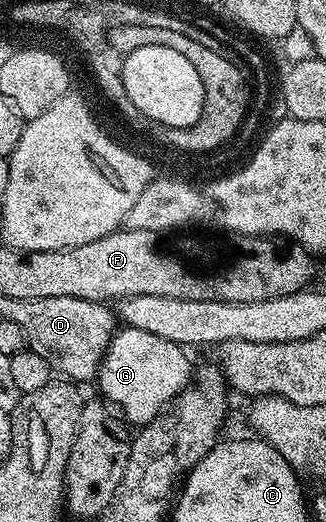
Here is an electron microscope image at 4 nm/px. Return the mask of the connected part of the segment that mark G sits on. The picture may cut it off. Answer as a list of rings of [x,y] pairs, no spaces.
[[[124,326],[116,330],[103,352],[97,376],[98,394],[112,408],[118,411],[119,407],[118,414],[128,424],[153,422],[165,405],[174,401],[192,382],[193,370],[186,354],[188,352],[180,344],[165,341],[165,337],[153,337],[153,333],[145,333],[145,329]]]

